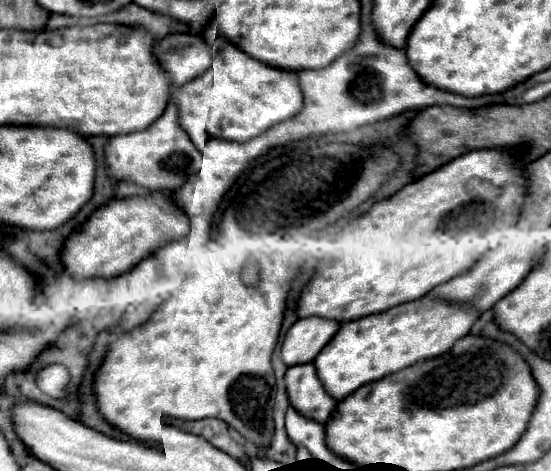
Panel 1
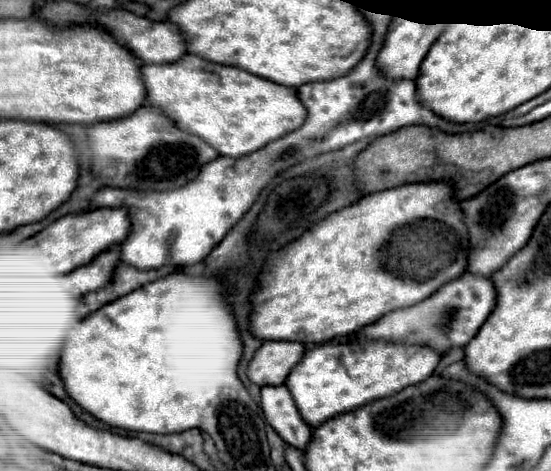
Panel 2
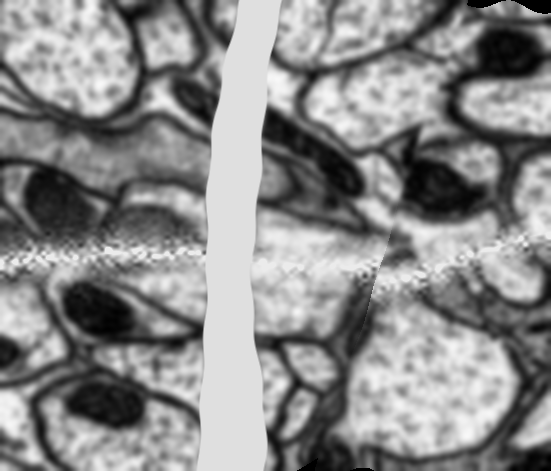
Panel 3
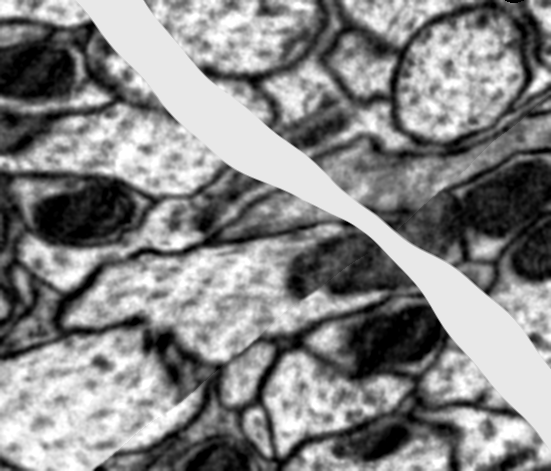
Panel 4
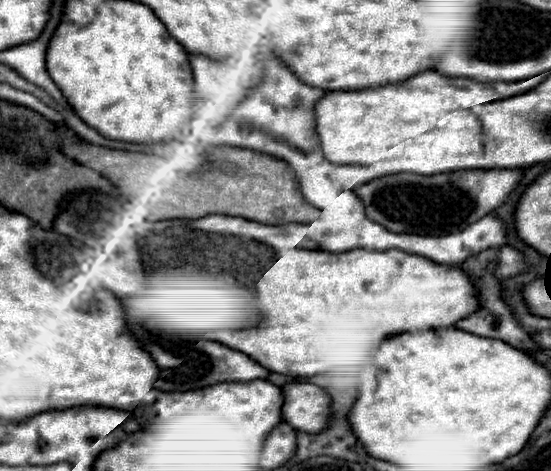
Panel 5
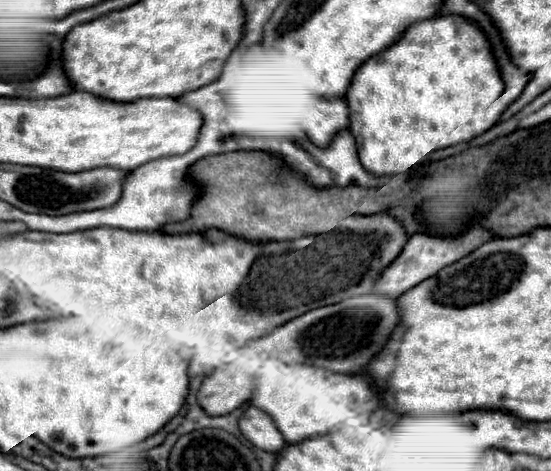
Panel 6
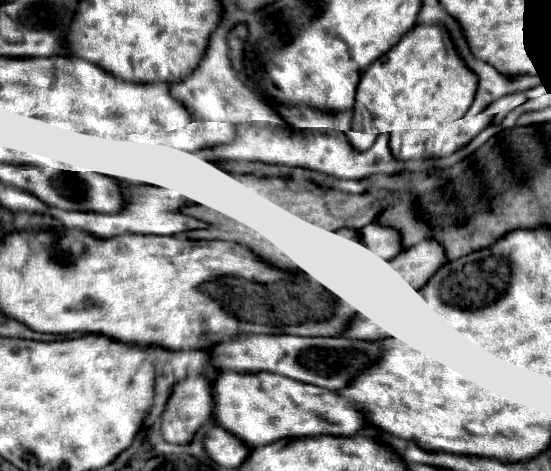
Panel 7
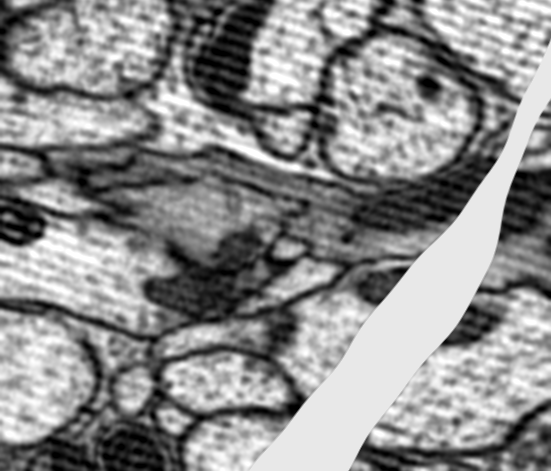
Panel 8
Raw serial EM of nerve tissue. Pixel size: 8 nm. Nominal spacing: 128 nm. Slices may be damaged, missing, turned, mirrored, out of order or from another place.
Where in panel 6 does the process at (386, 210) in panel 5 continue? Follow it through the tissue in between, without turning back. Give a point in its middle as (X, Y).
(40, 191)

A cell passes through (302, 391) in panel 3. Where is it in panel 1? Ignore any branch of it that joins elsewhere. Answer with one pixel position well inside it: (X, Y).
(307, 393)

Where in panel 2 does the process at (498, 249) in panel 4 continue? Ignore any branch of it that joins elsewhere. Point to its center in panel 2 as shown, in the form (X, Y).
(499, 222)

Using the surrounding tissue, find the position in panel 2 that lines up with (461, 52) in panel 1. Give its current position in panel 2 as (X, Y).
(479, 66)

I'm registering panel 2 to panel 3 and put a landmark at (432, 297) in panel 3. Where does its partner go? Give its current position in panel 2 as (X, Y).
(112, 290)

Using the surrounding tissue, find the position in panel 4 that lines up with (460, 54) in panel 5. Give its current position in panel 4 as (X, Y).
(68, 91)

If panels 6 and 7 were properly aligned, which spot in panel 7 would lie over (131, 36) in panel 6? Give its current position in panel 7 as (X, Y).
(146, 1)

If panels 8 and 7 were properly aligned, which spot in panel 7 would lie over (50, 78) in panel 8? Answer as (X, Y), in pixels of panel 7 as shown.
(72, 66)

